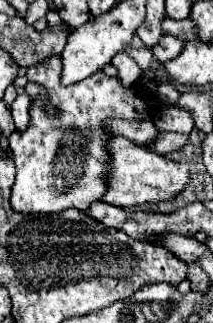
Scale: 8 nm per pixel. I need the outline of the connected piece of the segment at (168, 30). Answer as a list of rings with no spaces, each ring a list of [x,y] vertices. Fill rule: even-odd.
[[[163,18],[161,30],[163,30],[163,34],[171,34],[171,36],[175,36],[179,40],[197,40],[197,32],[193,28],[193,22],[189,22],[189,18],[179,20],[179,22]]]

